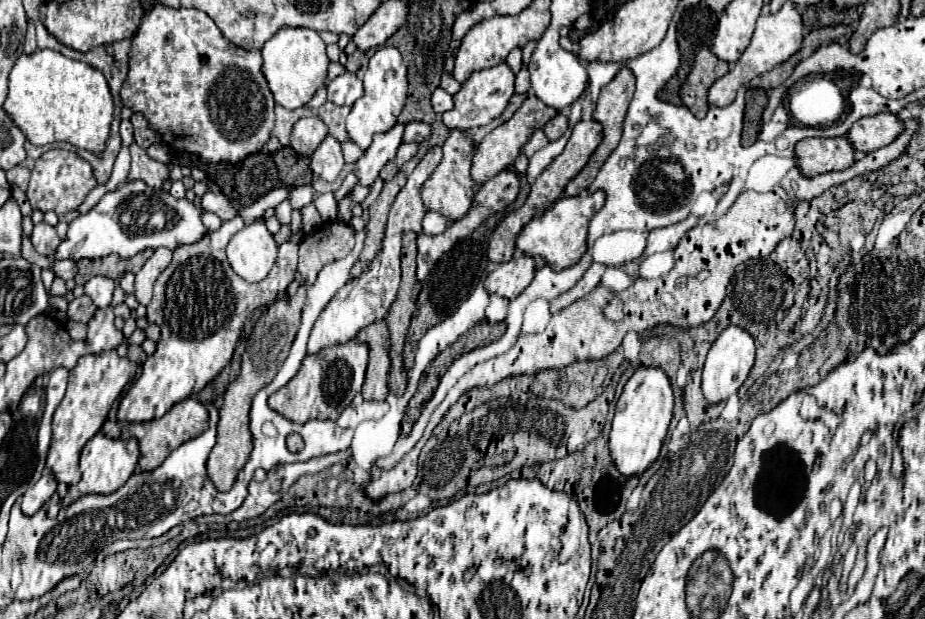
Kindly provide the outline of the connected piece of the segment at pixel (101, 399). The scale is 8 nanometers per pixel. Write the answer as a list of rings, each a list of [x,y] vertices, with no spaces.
[[[115,349],[103,353],[101,357],[85,355],[79,359],[77,367],[71,369],[67,393],[53,415],[53,439],[47,455],[47,467],[55,473],[57,481],[63,481],[67,485],[79,483],[79,453],[83,445],[101,429],[113,401],[121,395],[123,387],[135,377],[135,373],[137,363],[129,361],[127,357],[119,357]]]

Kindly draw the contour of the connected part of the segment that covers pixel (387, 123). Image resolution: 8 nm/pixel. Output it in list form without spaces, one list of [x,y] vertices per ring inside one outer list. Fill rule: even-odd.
[[[379,47],[369,59],[369,67],[363,75],[363,85],[365,95],[351,107],[351,113],[347,117],[347,133],[353,143],[357,143],[361,149],[367,149],[373,141],[373,135],[387,133],[397,123],[397,117],[403,111],[407,97],[407,67],[401,59],[401,53],[395,47]]]

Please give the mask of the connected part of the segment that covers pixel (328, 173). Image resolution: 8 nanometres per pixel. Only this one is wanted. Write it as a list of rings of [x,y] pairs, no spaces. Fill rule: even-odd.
[[[327,135],[323,143],[317,147],[317,151],[311,155],[311,169],[313,175],[325,181],[335,181],[337,175],[343,169],[343,153],[341,153],[341,143]]]

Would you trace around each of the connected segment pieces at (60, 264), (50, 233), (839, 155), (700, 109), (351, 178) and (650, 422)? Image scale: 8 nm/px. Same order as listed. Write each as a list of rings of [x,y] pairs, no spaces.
[[[61,259],[53,263],[53,271],[61,277],[61,279],[73,279],[77,275],[77,265],[73,259]]]
[[[43,221],[33,227],[31,241],[33,241],[33,247],[37,249],[37,253],[49,257],[51,261],[53,261],[53,255],[55,255],[59,243],[61,243],[61,239],[59,239],[55,227],[51,227],[51,225],[43,223]]]
[[[847,137],[801,139],[795,147],[797,167],[805,177],[815,177],[827,171],[843,171],[853,165],[855,149]]]
[[[703,47],[693,63],[691,73],[687,75],[687,81],[681,87],[681,99],[683,103],[691,109],[691,113],[699,119],[707,115],[709,101],[707,101],[707,91],[709,87],[723,77],[729,71],[729,65],[721,59],[717,59],[711,49]]]
[[[349,173],[349,175],[343,179],[343,185],[335,191],[335,199],[341,201],[341,199],[343,199],[355,185],[357,185],[357,177],[355,177],[355,173]]]
[[[637,367],[637,371],[631,375],[627,385],[623,387],[623,393],[615,405],[615,415],[613,415],[611,433],[609,433],[611,459],[623,475],[627,477],[641,475],[647,467],[655,463],[655,459],[659,457],[663,439],[667,435],[671,417],[673,417],[673,389],[671,389],[669,377],[665,377],[661,369]]]

